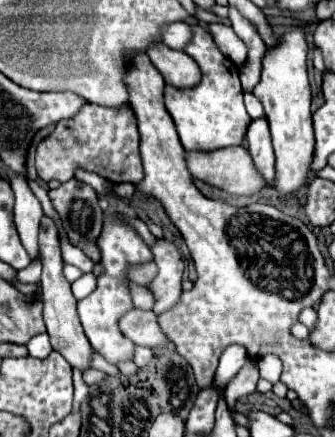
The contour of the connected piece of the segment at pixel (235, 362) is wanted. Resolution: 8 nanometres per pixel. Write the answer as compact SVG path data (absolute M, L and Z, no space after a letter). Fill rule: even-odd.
M239 344L229 346L219 359L217 374L215 374L215 384L217 386L227 386L231 382L231 378L241 370L241 366L247 360L247 350Z

